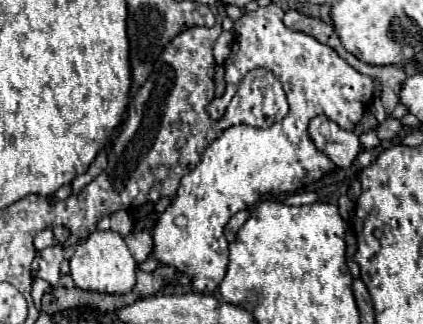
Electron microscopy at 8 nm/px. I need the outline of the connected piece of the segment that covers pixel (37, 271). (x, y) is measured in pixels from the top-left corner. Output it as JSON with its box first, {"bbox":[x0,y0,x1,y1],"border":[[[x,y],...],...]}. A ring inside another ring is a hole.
{"bbox":[31,246,63,284],"border":[[[61,246],[45,248],[41,252],[37,252],[33,266],[31,266],[31,274],[47,280],[51,284],[57,284],[57,280],[61,278],[61,274],[59,274],[61,262],[63,262],[63,248]]]}

